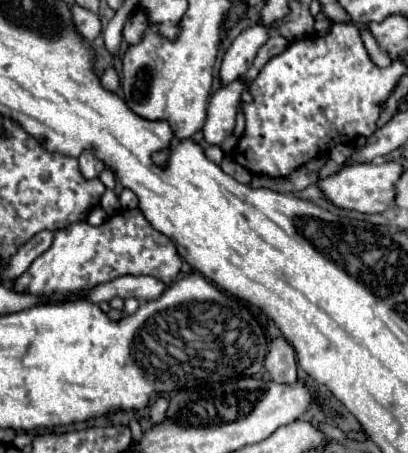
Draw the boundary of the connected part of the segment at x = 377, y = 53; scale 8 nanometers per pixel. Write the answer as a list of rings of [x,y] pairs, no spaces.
[[[368,29],[362,31],[362,41],[364,41],[366,49],[368,49],[370,59],[372,59],[378,67],[388,67],[388,65],[392,63],[392,59],[388,59],[388,55],[384,55],[384,51],[380,51],[380,47],[376,47],[372,35],[368,35]]]

